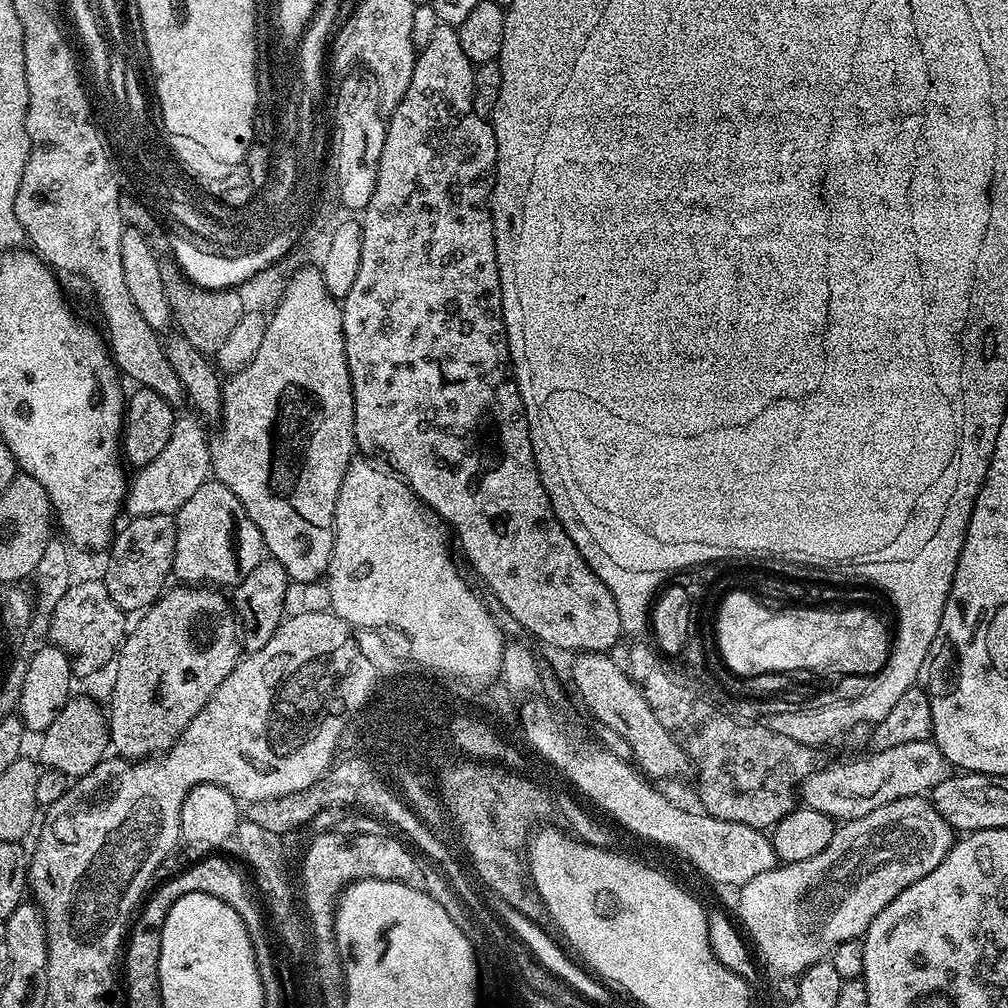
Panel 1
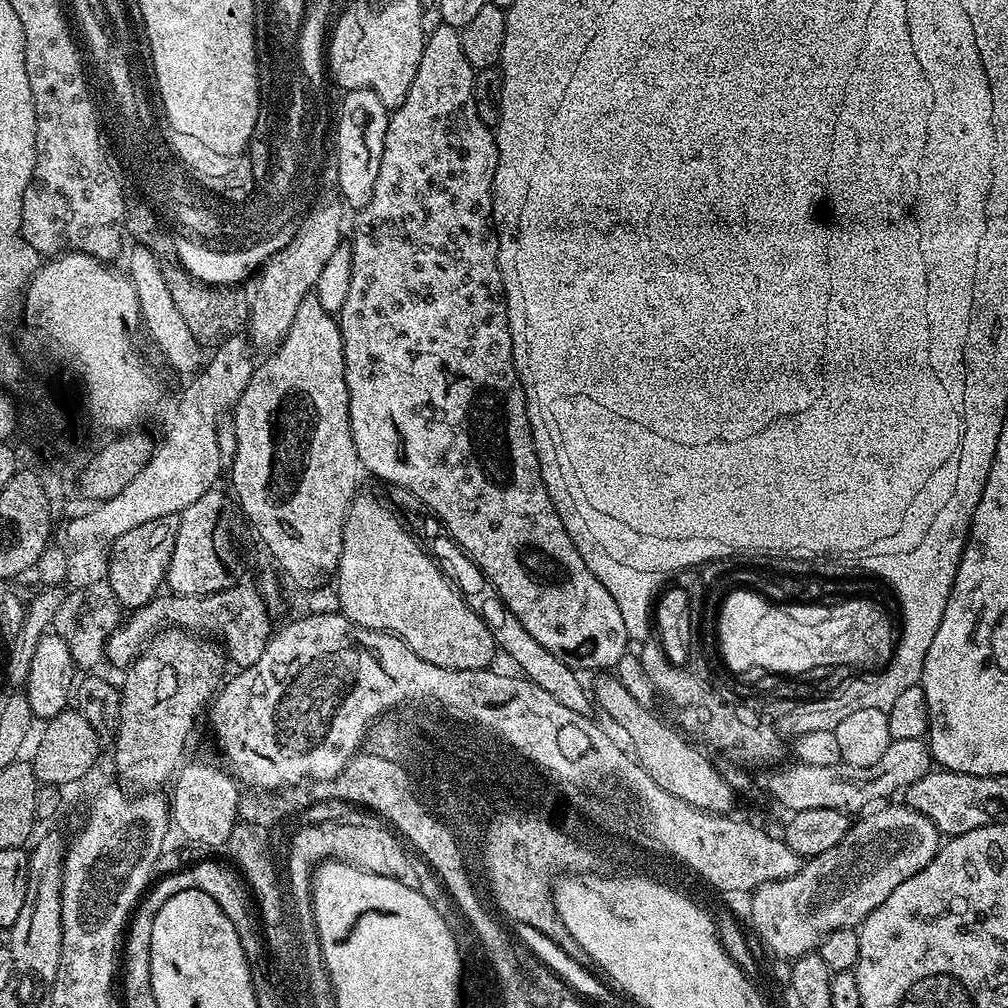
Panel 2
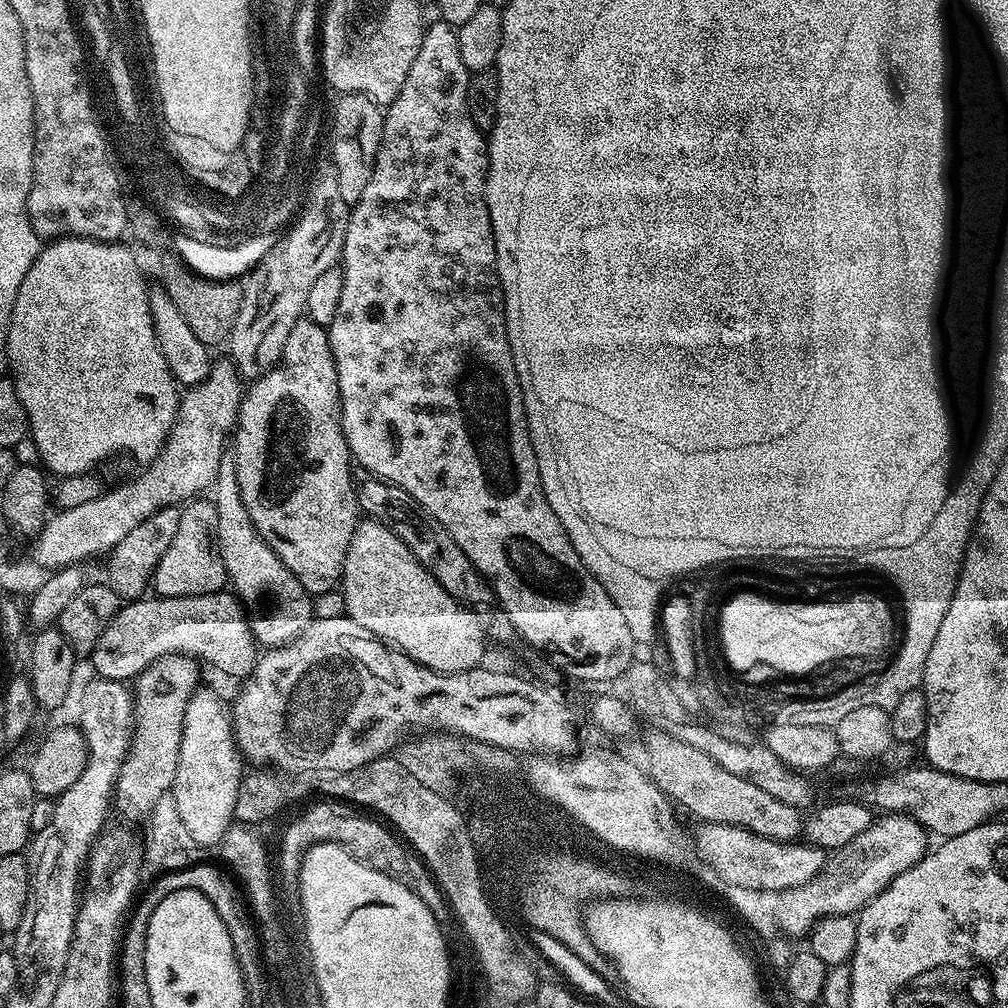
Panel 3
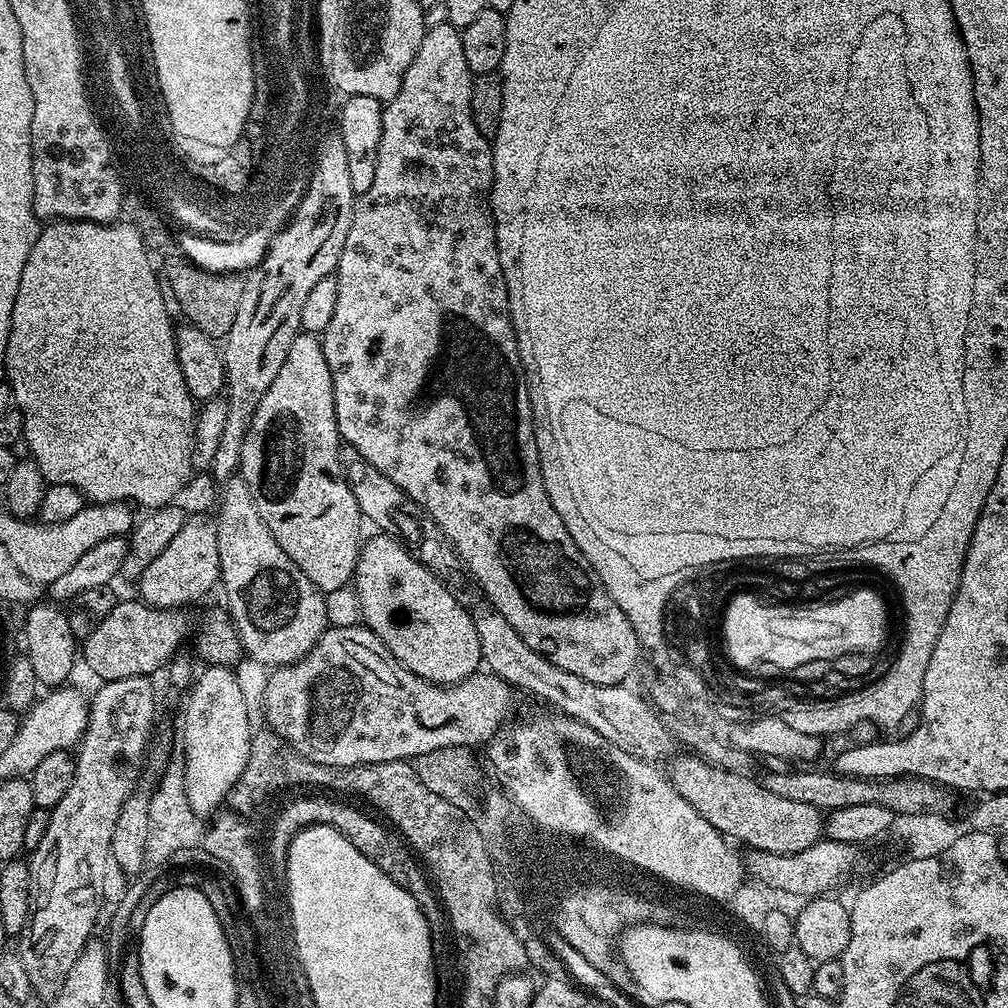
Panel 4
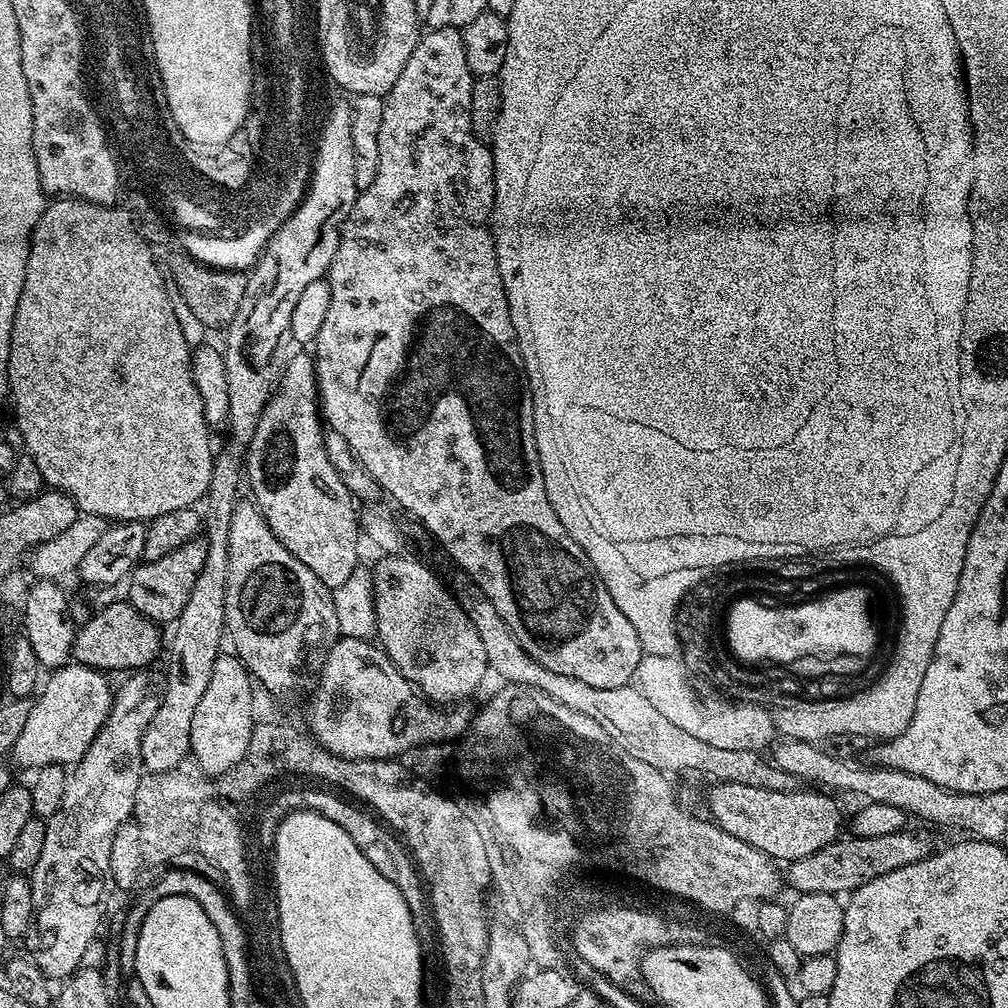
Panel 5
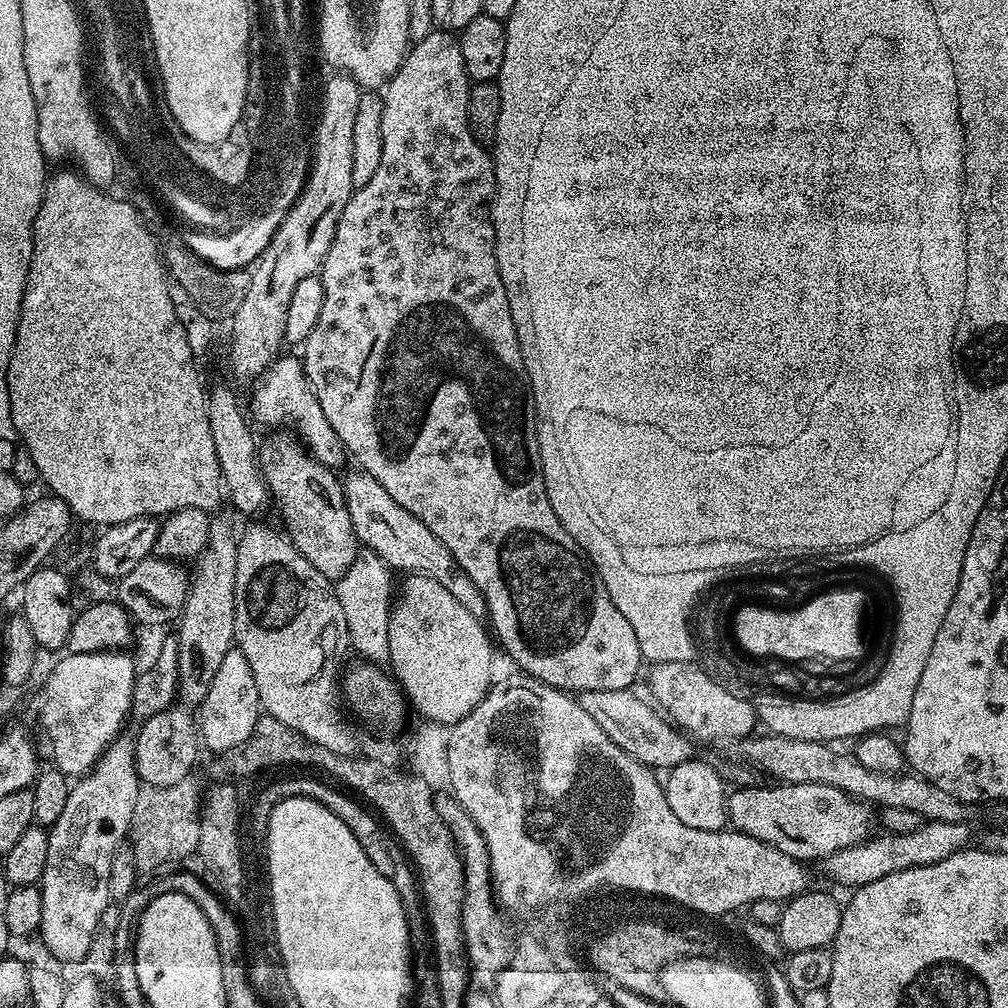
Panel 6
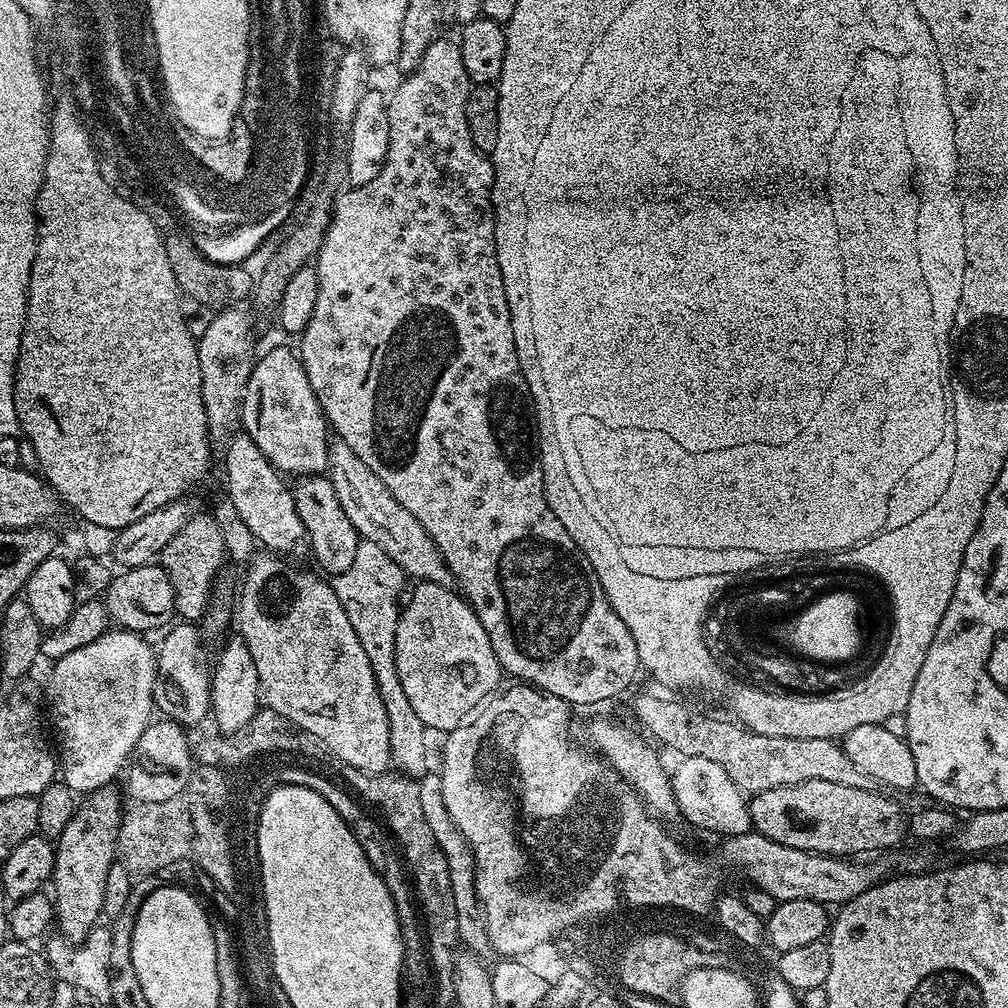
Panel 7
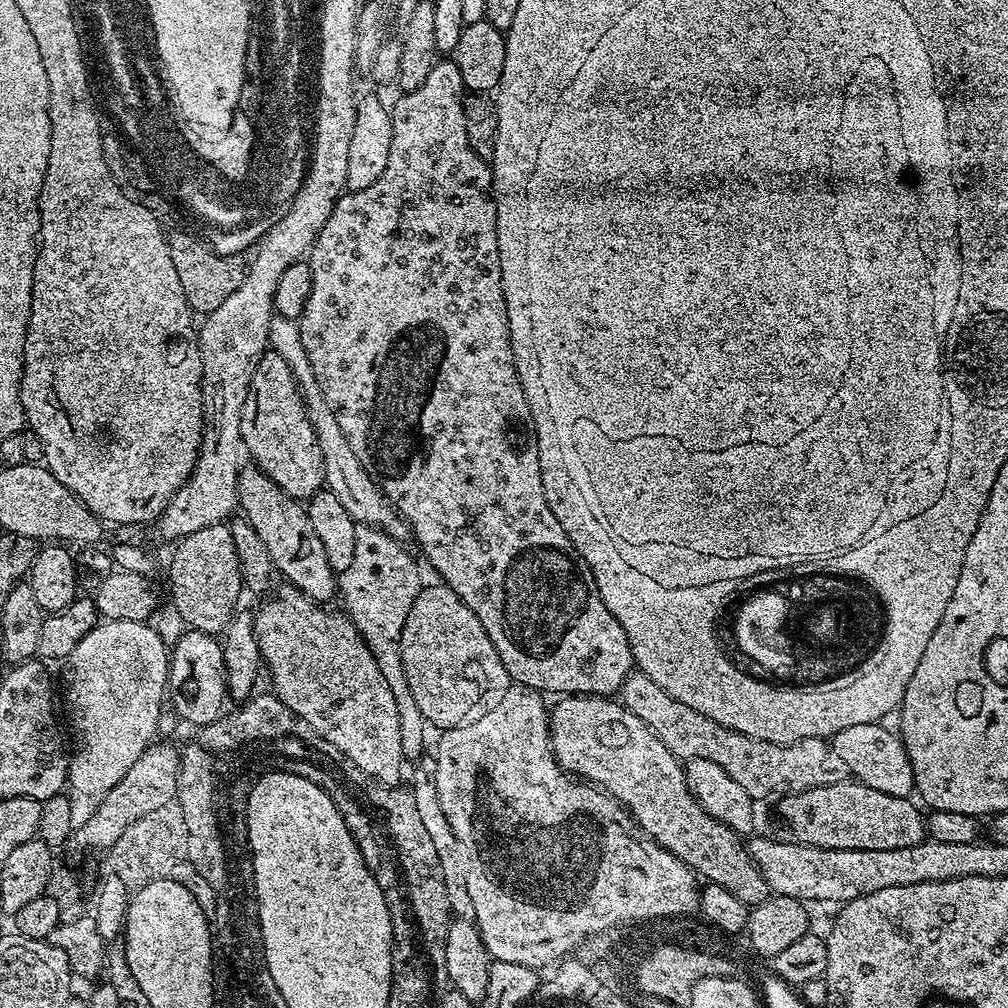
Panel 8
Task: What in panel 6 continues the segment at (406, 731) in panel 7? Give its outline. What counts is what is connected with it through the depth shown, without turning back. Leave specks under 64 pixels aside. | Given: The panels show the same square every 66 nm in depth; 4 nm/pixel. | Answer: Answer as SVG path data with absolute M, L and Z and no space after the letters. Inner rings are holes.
M367 550L357 551L350 570L335 581L336 597L342 605L342 615L346 618L348 643L351 651L367 663L377 666L388 664L390 658L390 614L394 603L393 569L378 554Z

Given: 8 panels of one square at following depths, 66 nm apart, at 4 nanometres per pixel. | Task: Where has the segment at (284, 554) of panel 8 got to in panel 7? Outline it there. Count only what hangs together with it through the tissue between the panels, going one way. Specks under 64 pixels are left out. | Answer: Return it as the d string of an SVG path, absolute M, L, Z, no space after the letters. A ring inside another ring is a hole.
M247 434L233 435L223 452L224 484L228 487L227 503L233 504L238 517L246 522L246 526L250 528L250 533L253 534L254 538L265 549L276 554L289 554L288 552L294 551L299 544L303 545L306 540L306 533L302 526L302 518L298 518L296 497L293 489L290 484L288 488L287 482L289 483L289 481L281 473L277 472L276 467L266 458L266 454L262 454L262 450L258 450L258 446L254 446L254 442Z

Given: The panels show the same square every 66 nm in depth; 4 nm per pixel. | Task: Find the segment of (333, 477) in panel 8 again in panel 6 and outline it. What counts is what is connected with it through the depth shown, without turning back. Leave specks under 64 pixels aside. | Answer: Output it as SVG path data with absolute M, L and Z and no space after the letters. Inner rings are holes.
M355 471L348 477L345 475L342 483L346 510L350 514L357 541L367 551L378 554L378 558L386 561L389 568L397 573L434 578L434 582L444 587L465 610L470 610L470 614L481 618L487 617L488 607L482 598L482 590L478 590L478 586L470 582L470 574L458 567L450 550L446 550L446 546L442 546L442 542L434 538L430 529L421 520L414 518L410 510L398 506L398 502L394 502L394 498L386 494L382 482L375 480L369 472Z

